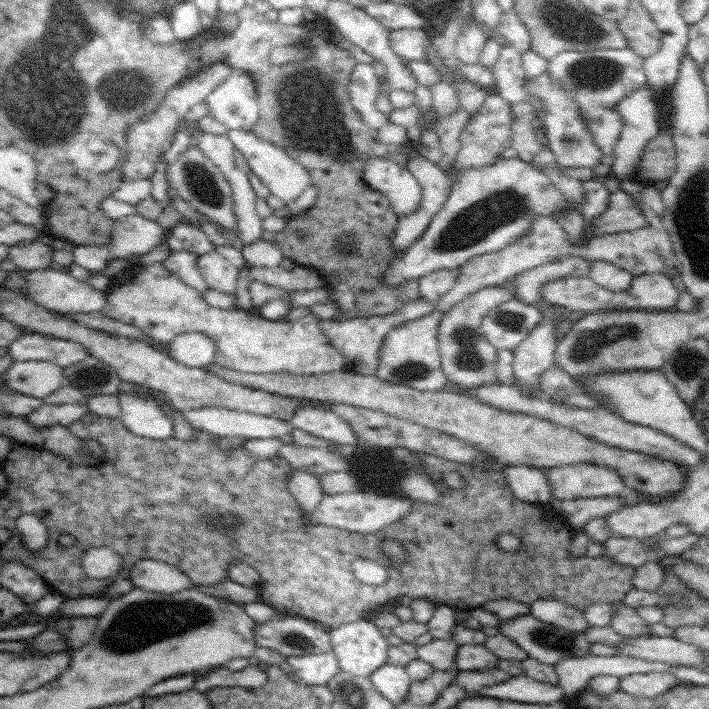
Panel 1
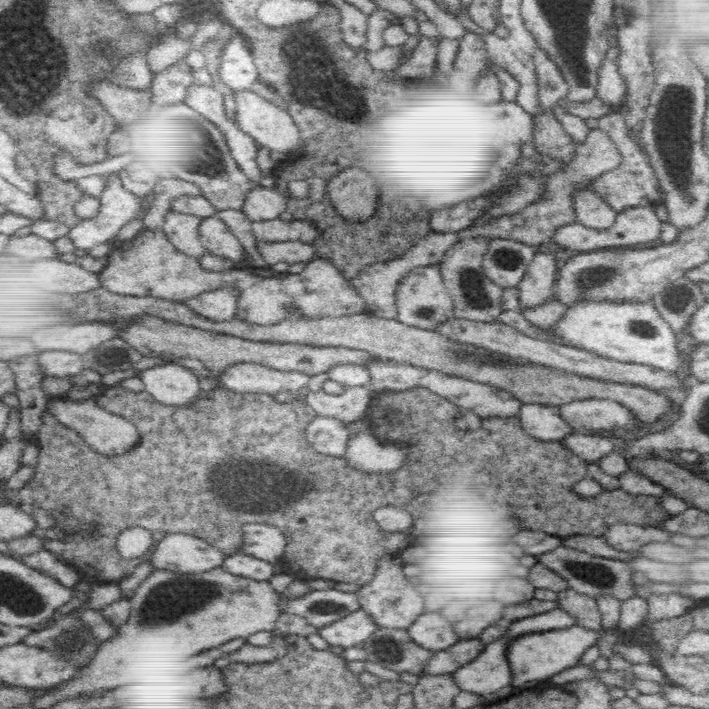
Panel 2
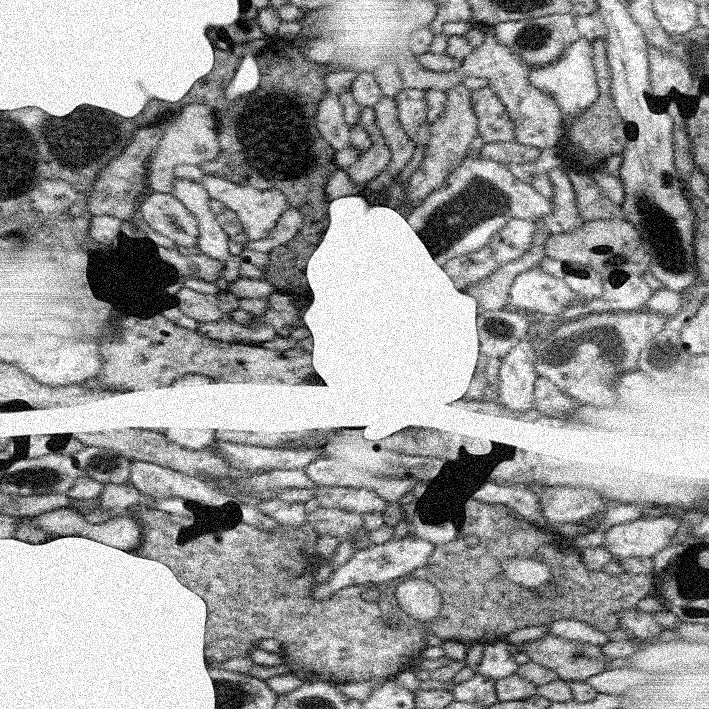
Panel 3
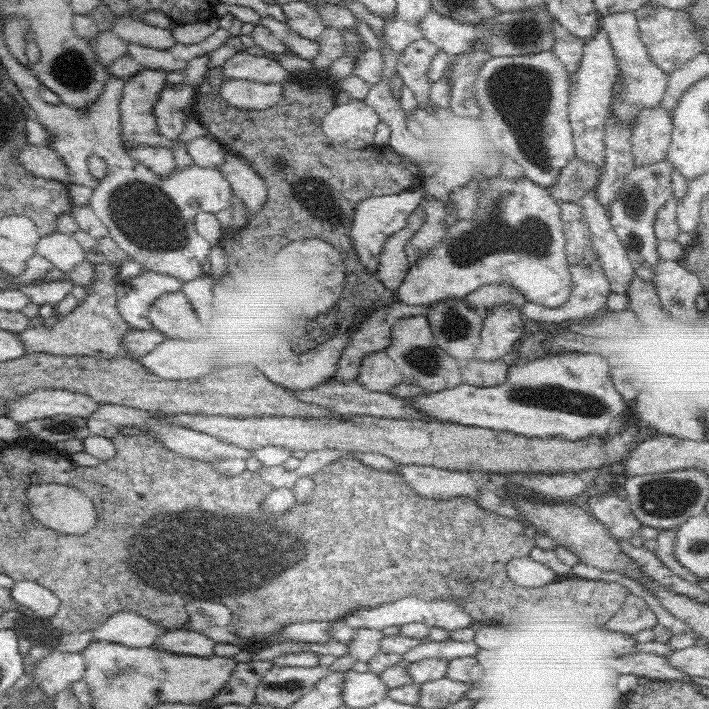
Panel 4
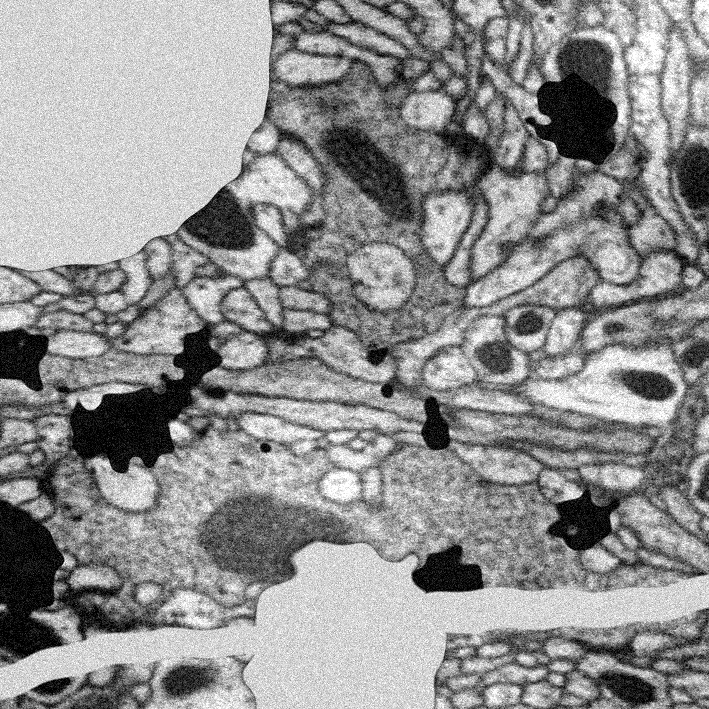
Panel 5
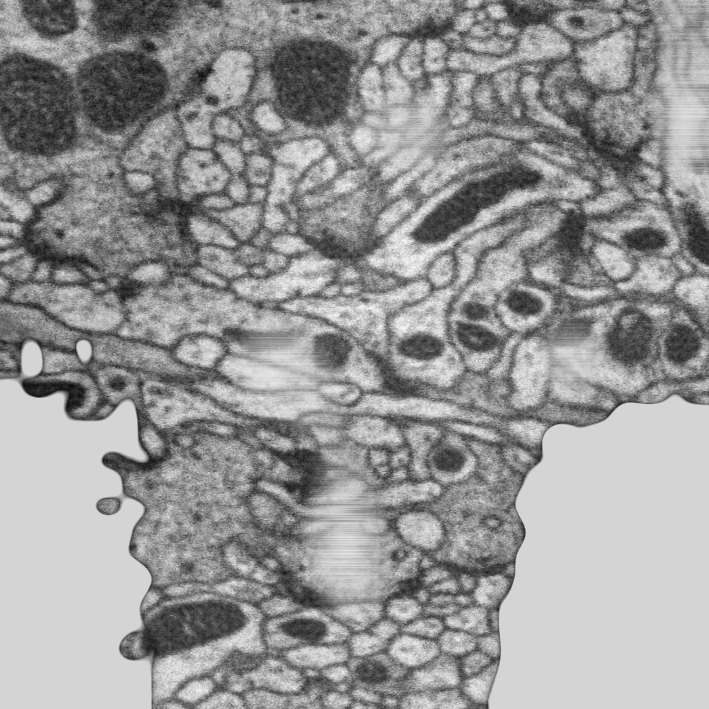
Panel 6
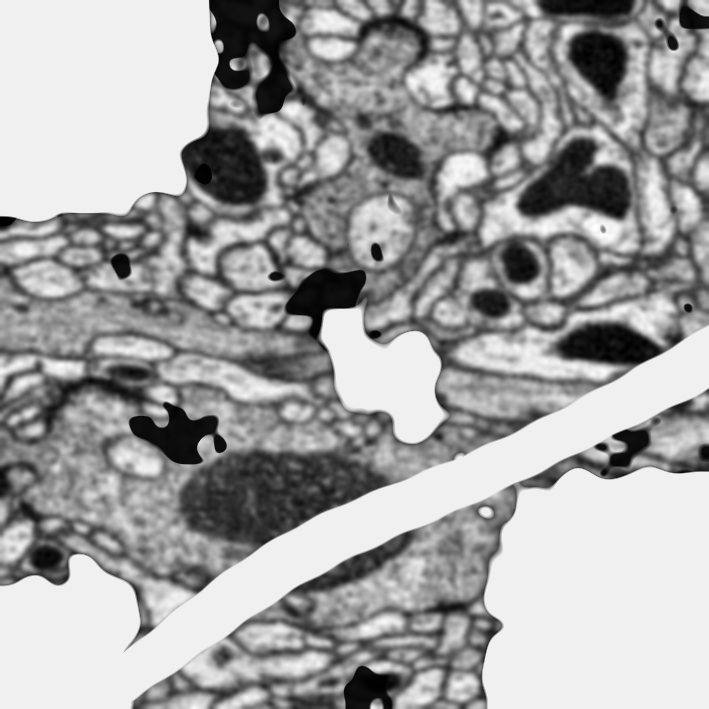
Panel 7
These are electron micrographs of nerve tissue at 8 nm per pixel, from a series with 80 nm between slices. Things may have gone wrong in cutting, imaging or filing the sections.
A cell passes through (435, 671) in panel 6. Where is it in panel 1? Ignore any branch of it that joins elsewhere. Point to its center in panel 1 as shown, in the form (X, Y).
(424, 693)

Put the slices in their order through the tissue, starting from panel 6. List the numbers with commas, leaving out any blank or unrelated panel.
6, 3, 1, 2, 5, 4, 7

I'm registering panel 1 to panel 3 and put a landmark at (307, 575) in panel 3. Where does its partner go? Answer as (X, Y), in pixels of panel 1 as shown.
(282, 511)

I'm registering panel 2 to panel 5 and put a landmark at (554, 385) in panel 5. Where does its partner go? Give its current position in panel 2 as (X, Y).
(535, 321)

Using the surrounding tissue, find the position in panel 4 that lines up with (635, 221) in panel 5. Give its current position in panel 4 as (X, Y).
(567, 247)

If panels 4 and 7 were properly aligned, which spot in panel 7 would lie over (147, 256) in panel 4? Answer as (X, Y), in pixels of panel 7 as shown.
(224, 207)

